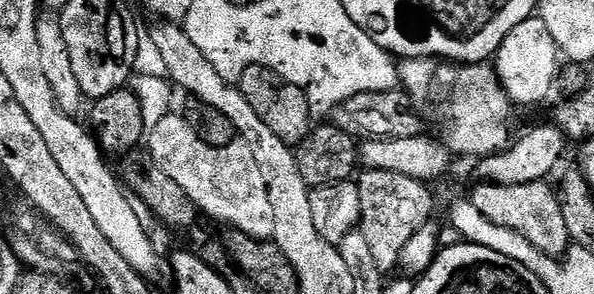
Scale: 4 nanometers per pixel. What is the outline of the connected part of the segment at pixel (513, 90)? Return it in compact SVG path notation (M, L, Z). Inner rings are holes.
M537 17L520 21L520 25L516 25L508 37L504 37L496 56L498 79L504 85L510 102L519 108L544 102L550 90L552 93L556 87L560 70L558 59L560 52L556 41L552 41L552 33L548 33L548 25Z

